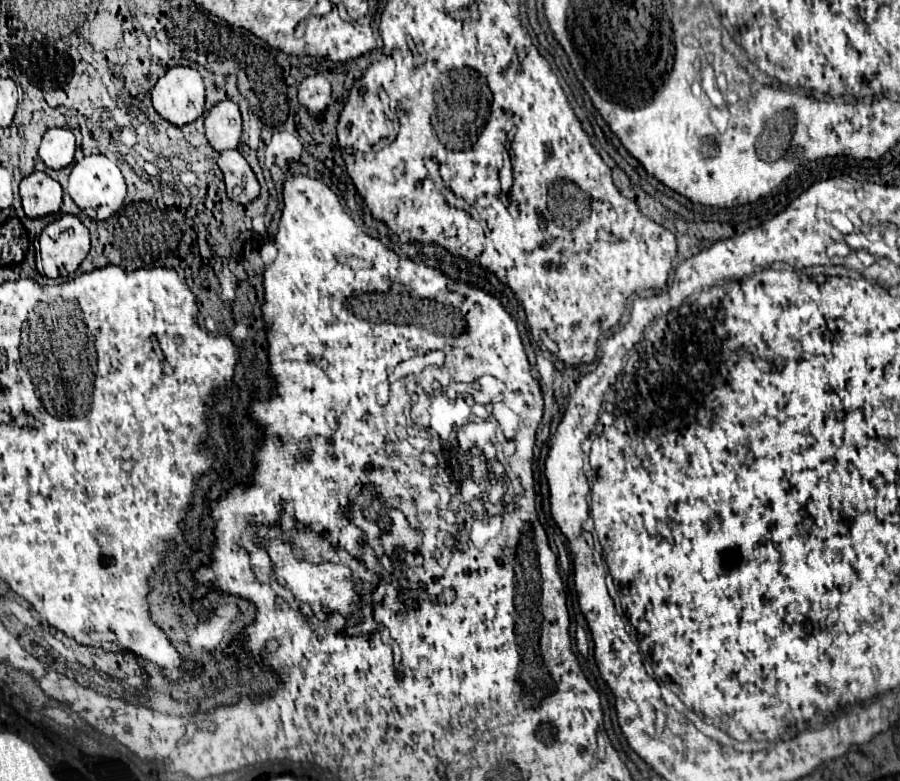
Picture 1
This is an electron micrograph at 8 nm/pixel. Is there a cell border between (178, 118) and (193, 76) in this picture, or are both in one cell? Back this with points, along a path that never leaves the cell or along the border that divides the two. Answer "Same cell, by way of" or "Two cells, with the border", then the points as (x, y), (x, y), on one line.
Same cell, by way of (181, 103)

